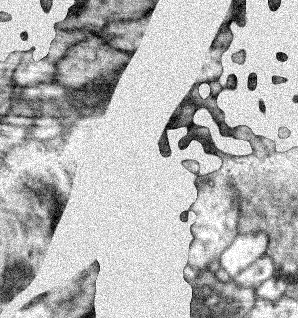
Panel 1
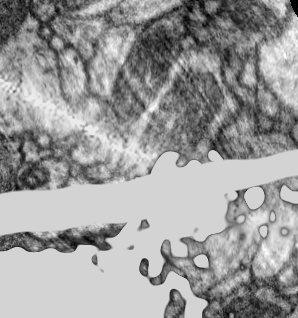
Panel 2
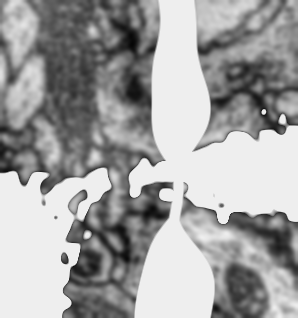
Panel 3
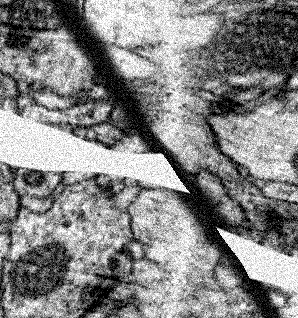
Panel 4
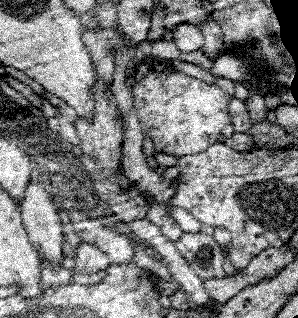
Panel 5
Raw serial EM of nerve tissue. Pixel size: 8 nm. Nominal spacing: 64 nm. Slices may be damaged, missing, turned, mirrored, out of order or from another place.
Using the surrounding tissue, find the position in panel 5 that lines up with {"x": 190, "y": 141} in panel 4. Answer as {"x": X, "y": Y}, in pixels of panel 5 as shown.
{"x": 102, "y": 104}

